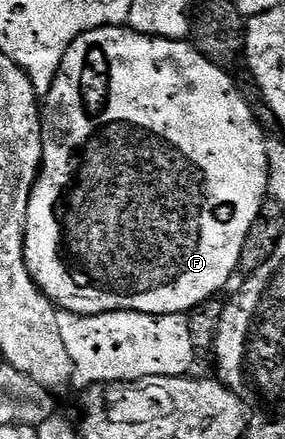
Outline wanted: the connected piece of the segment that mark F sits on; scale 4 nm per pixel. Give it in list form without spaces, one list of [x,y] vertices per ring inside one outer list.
[[[107,25],[101,29],[92,29],[89,33],[83,33],[73,41],[64,57],[63,64],[60,65],[60,74],[56,77],[52,88],[47,92],[48,105],[46,101],[46,152],[44,163],[40,171],[40,178],[36,181],[33,198],[30,201],[30,211],[28,212],[28,234],[24,237],[24,257],[28,261],[28,269],[31,270],[37,284],[47,297],[51,298],[53,305],[61,310],[69,309],[72,315],[82,317],[93,317],[99,313],[113,313],[119,309],[129,309],[139,313],[149,313],[150,315],[166,315],[167,313],[187,314],[188,309],[203,303],[207,297],[212,297],[235,273],[240,269],[240,258],[244,255],[244,249],[248,246],[248,238],[252,235],[252,228],[262,216],[262,210],[266,205],[266,198],[269,196],[268,189],[268,145],[269,138],[264,138],[264,129],[256,122],[256,117],[252,114],[252,109],[248,106],[246,98],[240,94],[238,86],[232,82],[233,74],[227,69],[215,65],[205,53],[201,53],[195,44],[187,40],[171,41],[165,37],[151,37],[145,33],[135,33],[132,29],[124,25]]]

